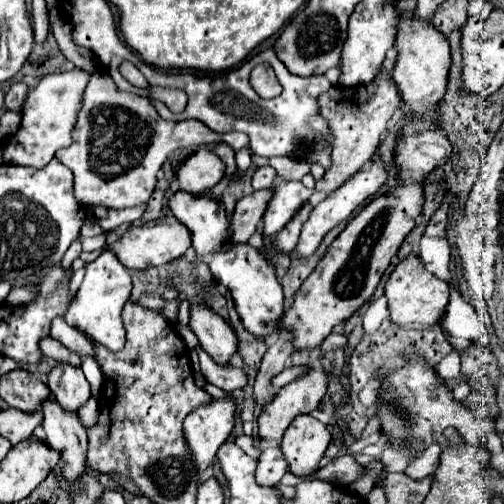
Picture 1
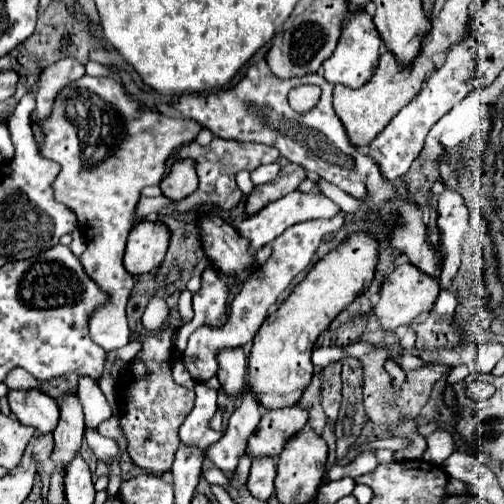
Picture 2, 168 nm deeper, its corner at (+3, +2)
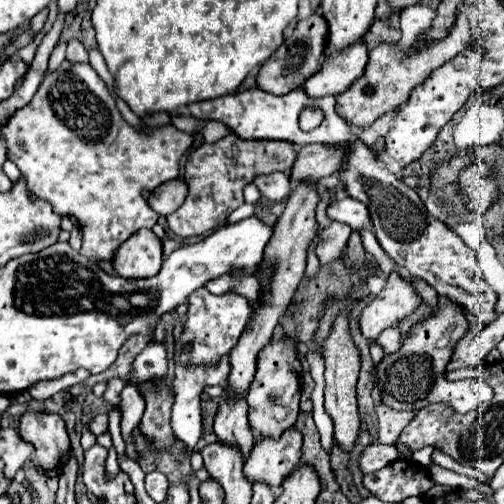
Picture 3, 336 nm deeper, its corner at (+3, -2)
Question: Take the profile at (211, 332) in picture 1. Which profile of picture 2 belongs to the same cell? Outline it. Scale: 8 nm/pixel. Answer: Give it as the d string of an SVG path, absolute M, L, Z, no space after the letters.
M229 348L229 352L221 352L217 356L217 378L223 390L229 396L241 398L245 392L245 370L247 370L247 356L243 348Z

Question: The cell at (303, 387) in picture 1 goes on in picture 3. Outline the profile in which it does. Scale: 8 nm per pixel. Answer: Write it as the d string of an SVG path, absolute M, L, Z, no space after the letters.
M287 430L281 440L263 438L251 450L249 460L245 462L245 476L251 484L263 482L269 484L275 498L282 492L283 480L299 466L303 436L299 430Z

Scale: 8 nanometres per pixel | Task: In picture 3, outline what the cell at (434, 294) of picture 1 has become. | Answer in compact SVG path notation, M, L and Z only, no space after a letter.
M397 272L387 278L385 288L363 308L359 326L367 340L377 340L377 336L389 328L397 326L399 320L409 316L419 306L419 296L415 288L405 282Z

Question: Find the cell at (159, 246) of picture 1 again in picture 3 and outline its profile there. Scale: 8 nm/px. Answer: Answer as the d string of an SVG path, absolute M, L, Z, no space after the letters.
M151 230L135 232L121 248L117 248L111 264L115 272L123 278L149 278L161 268L161 240Z

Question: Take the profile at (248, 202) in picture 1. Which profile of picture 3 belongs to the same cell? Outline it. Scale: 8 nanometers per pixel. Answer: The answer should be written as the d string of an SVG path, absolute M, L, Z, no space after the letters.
M307 144L297 154L291 180L317 182L335 174L337 168L341 168L341 160L345 160L345 156L341 156L341 148L329 148L327 144Z

